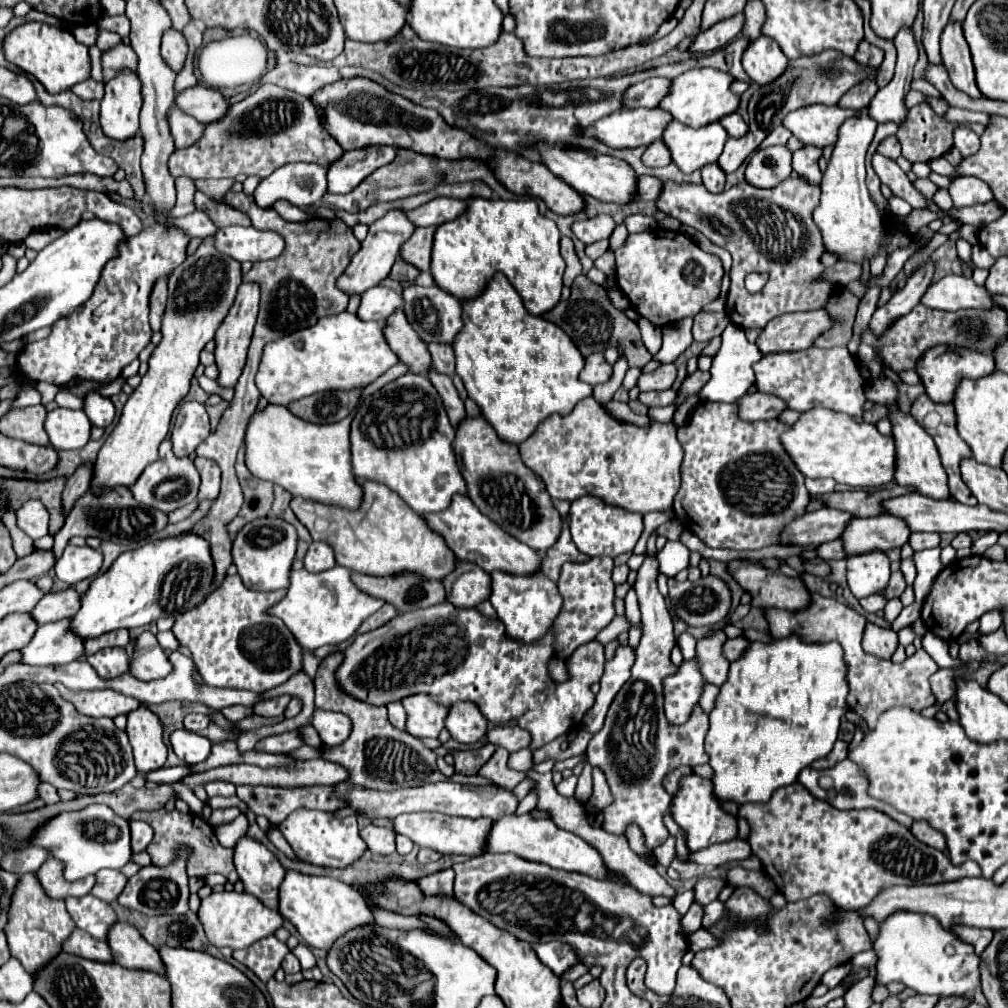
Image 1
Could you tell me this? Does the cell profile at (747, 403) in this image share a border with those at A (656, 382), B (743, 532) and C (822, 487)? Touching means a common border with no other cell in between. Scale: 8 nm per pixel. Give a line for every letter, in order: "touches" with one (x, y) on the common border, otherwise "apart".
A: apart
B: touches (751, 420)
C: apart

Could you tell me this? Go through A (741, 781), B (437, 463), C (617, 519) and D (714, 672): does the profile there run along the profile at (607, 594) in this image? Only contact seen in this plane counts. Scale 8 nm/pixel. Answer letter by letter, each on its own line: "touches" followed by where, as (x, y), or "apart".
A: apart
B: apart
C: touches (602, 556)
D: apart

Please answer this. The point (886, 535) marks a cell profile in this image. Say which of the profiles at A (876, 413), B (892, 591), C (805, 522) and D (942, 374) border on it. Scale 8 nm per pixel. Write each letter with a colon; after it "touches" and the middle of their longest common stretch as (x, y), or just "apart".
A: apart
B: apart
C: touches (844, 528)
D: apart

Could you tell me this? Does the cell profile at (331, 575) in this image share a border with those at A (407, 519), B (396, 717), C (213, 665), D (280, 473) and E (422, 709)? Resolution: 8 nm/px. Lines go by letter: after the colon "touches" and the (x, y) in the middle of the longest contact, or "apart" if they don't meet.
A: touches (343, 566)
B: apart
C: touches (283, 621)
D: apart
E: apart

